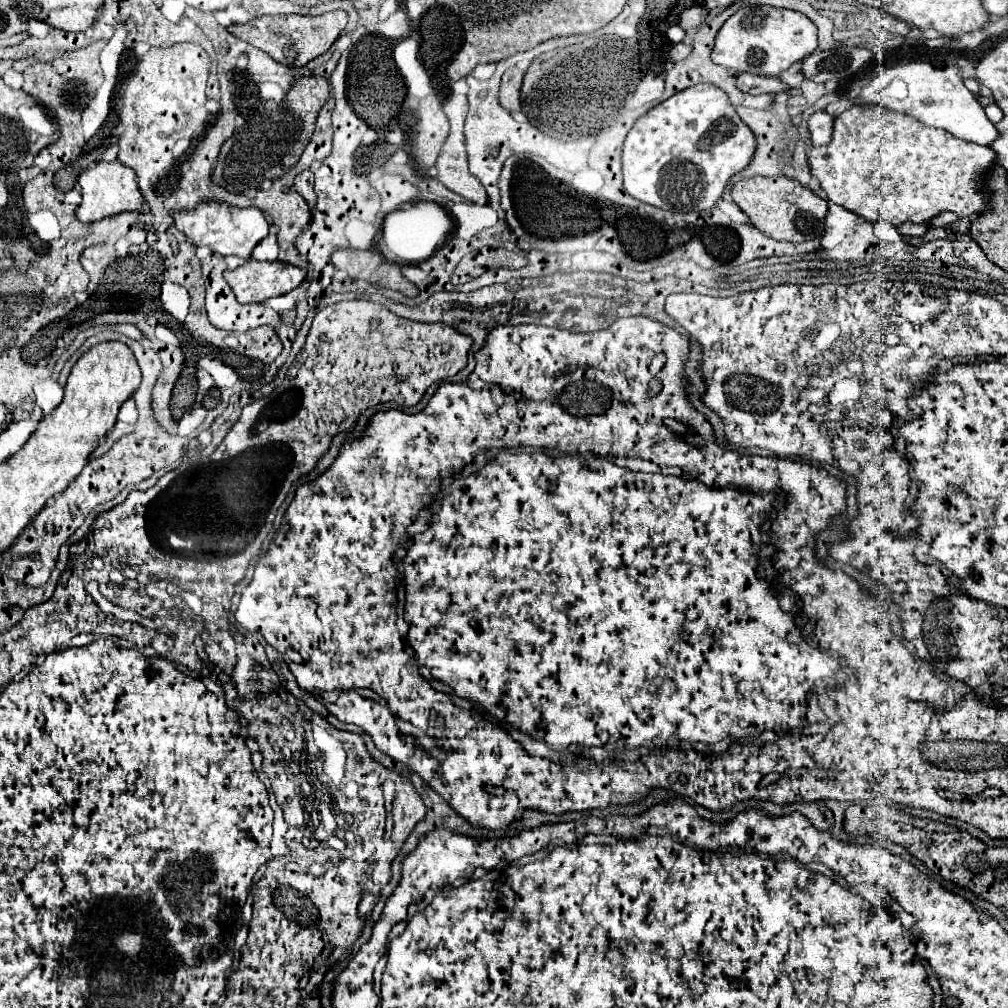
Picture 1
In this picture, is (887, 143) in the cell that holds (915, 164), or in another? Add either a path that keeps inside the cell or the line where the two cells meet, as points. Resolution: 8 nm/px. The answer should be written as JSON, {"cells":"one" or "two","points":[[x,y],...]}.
{"cells":"one","points":[[914,164]]}

